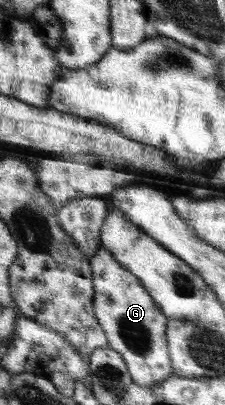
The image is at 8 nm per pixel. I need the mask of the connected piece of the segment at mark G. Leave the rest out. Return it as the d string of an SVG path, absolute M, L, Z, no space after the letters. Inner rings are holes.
M100 246L98 251L90 257L91 269L94 271L95 285L95 315L98 316L102 330L106 332L109 348L116 350L122 356L131 381L139 386L154 386L166 381L172 376L170 368L170 352L166 348L166 322L168 318L160 311L155 299L143 285L143 282L124 267L108 249Z

